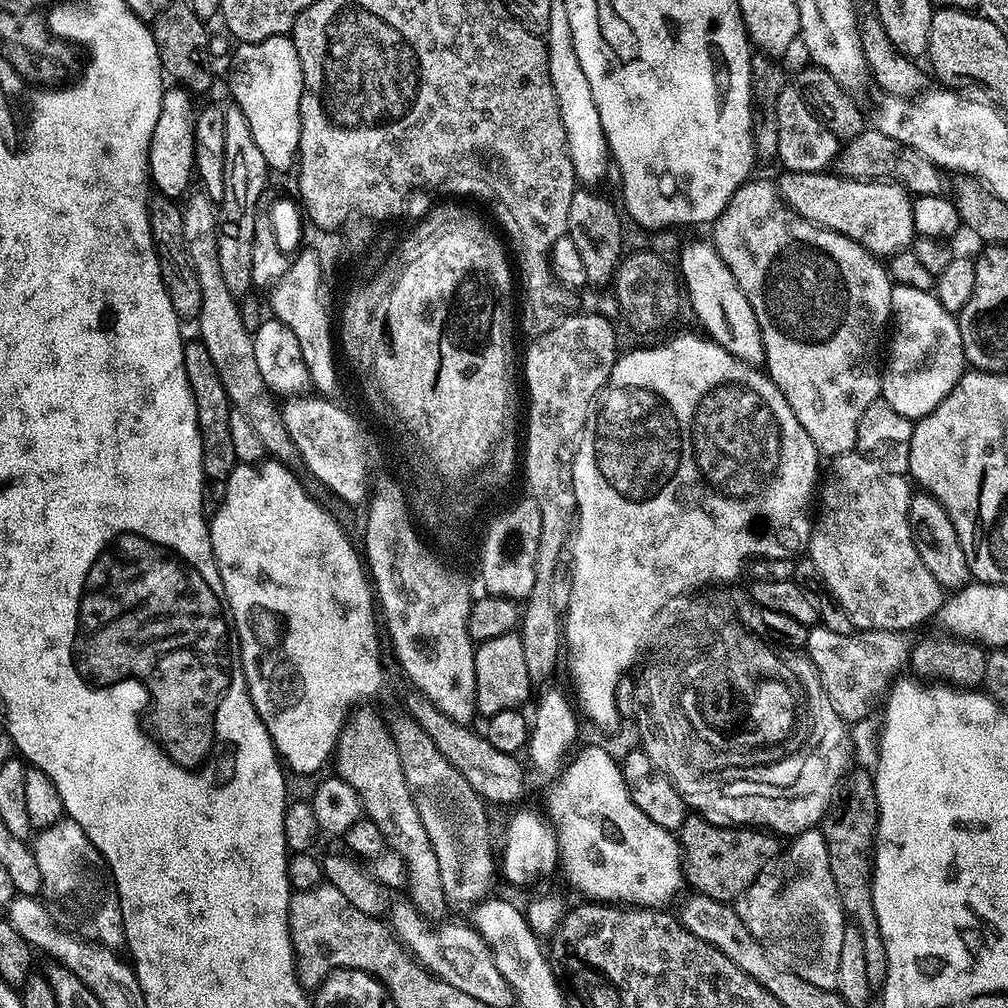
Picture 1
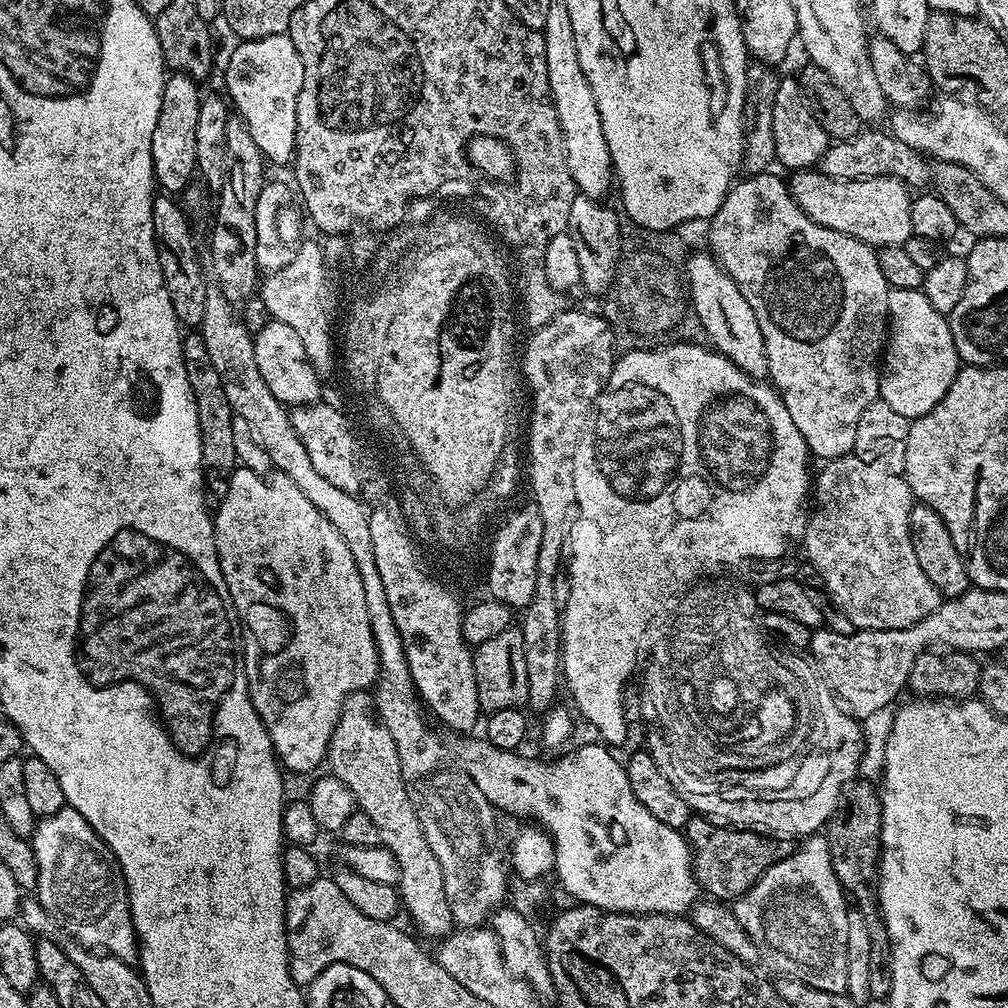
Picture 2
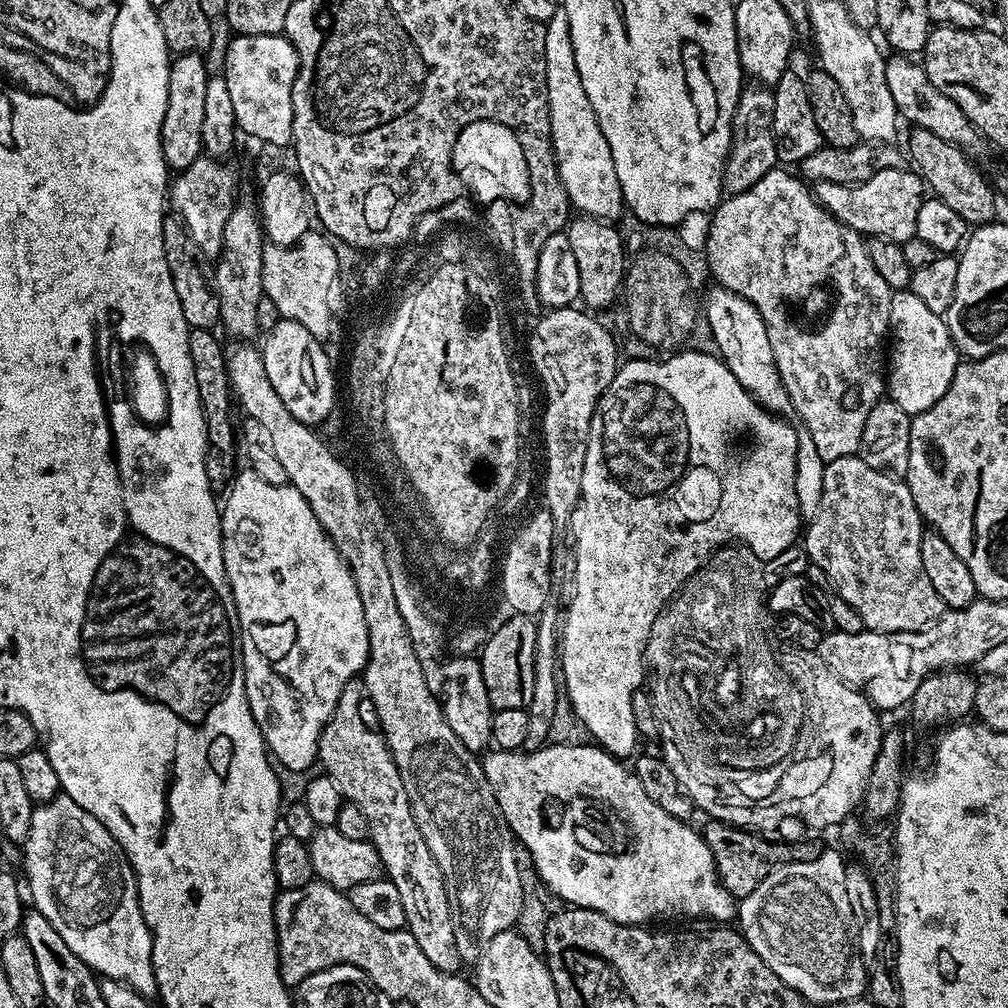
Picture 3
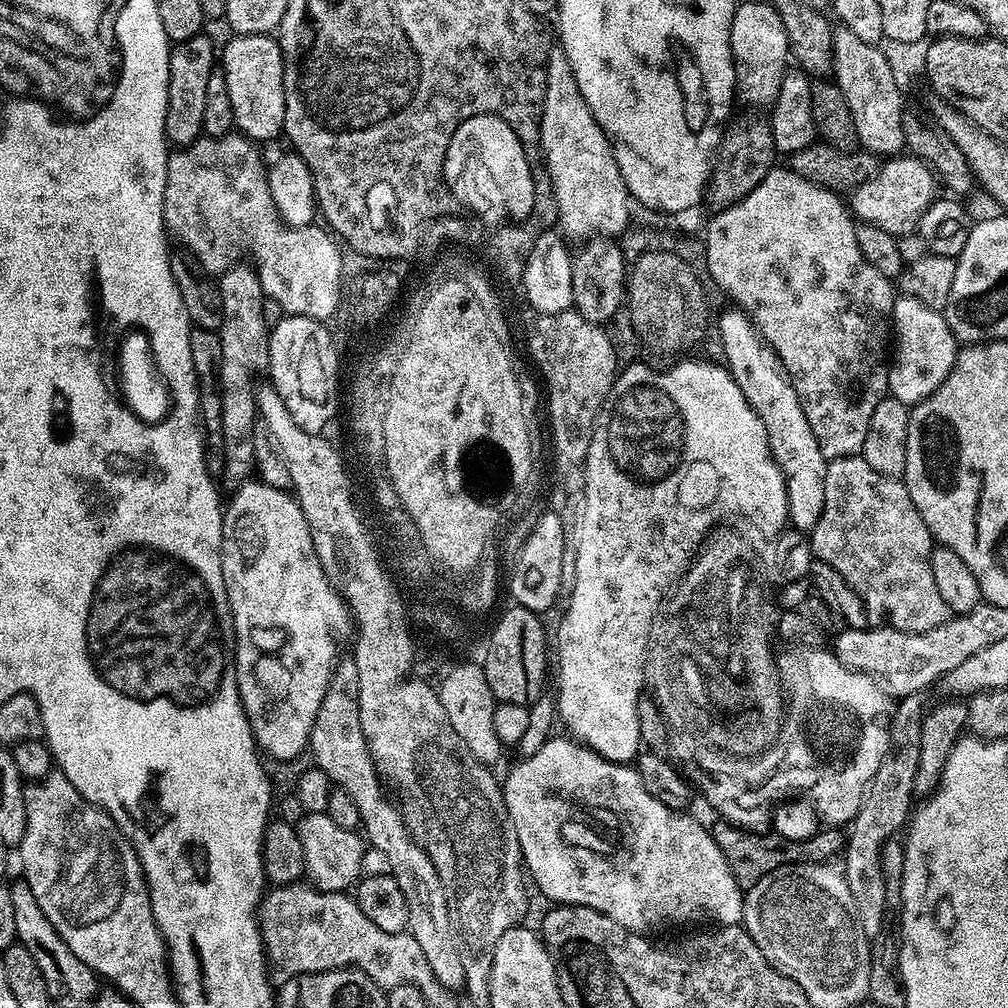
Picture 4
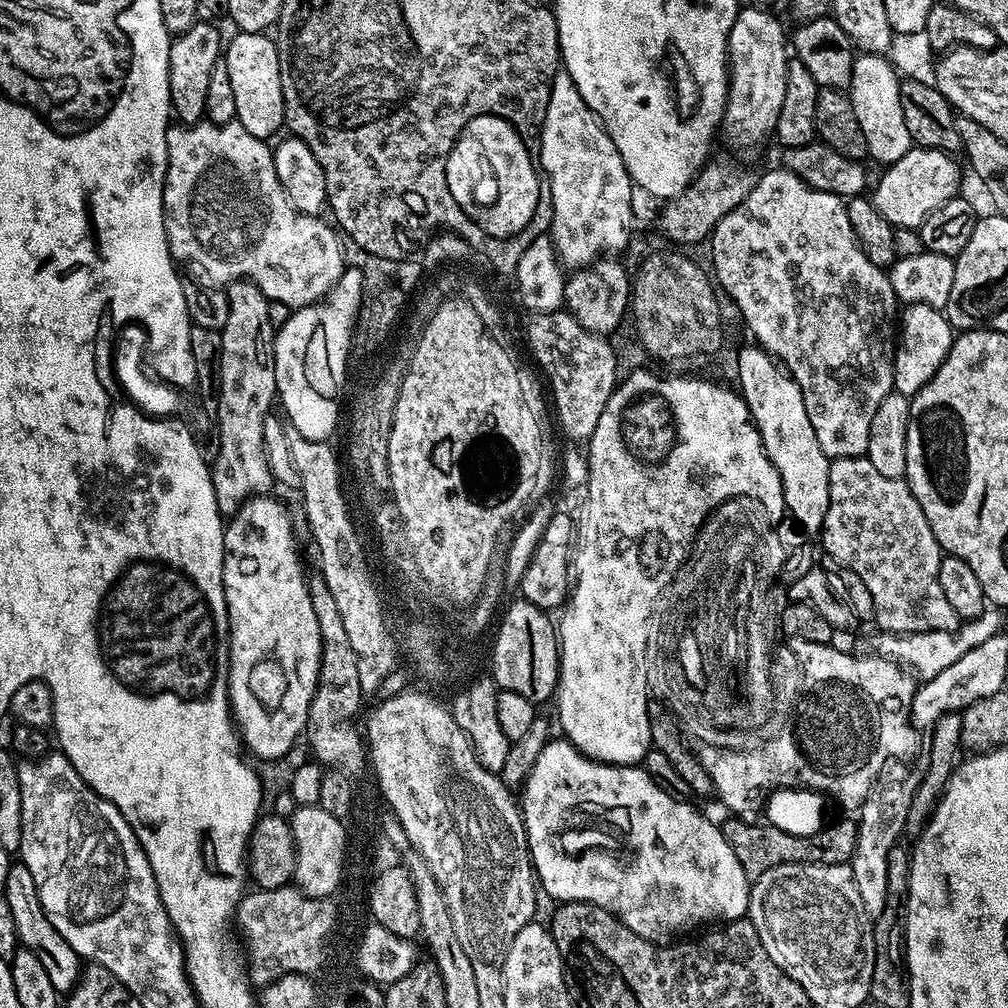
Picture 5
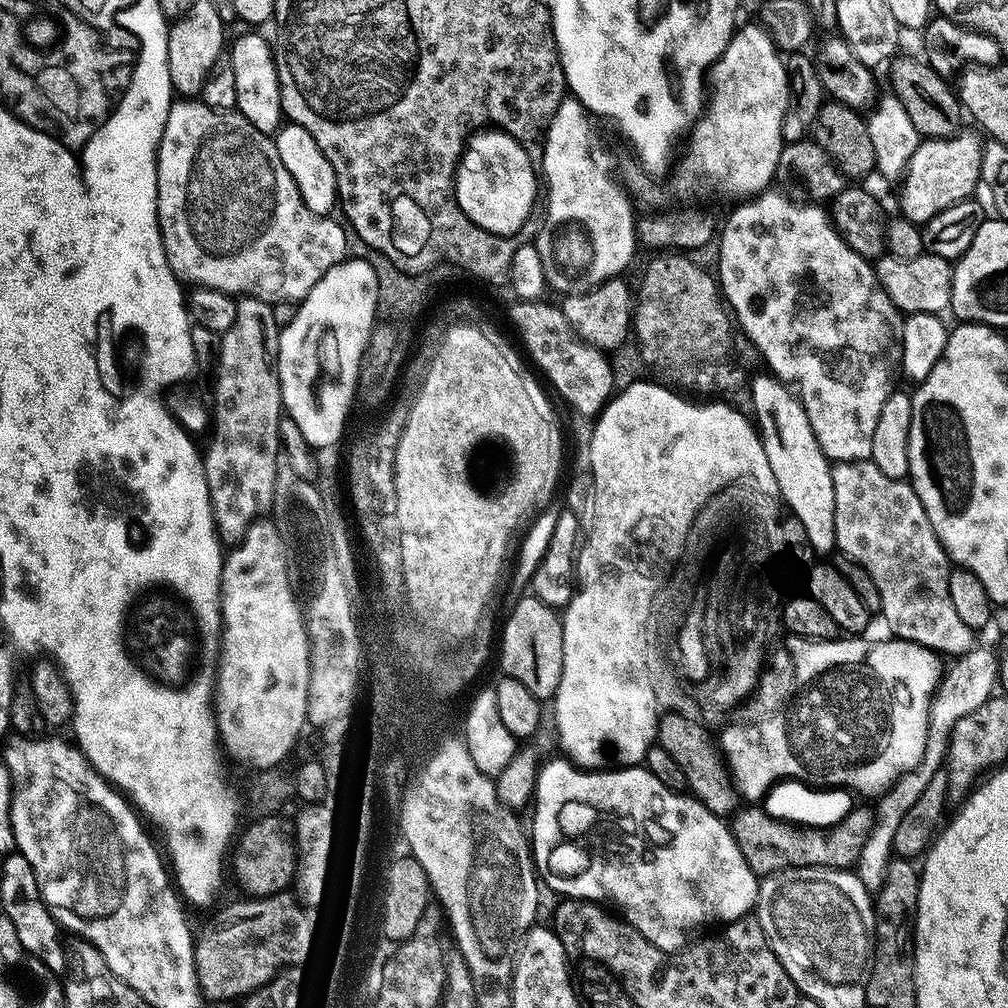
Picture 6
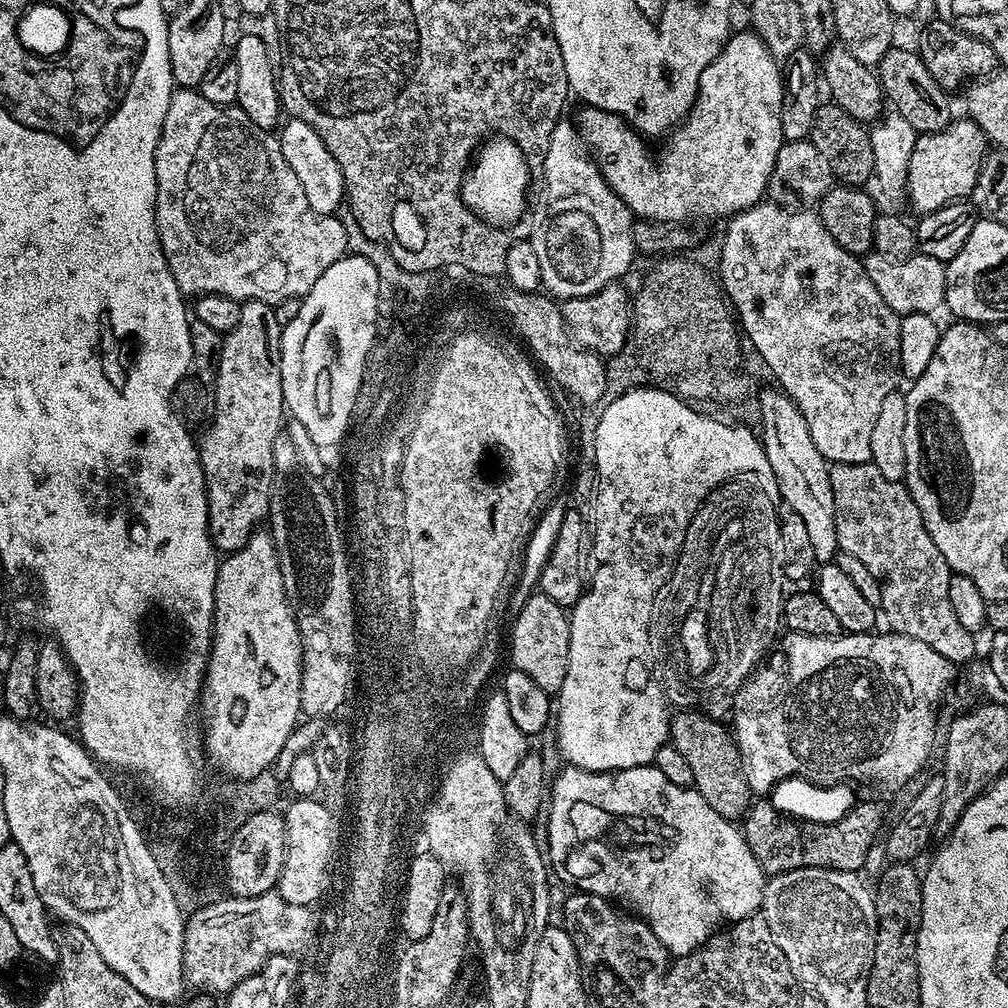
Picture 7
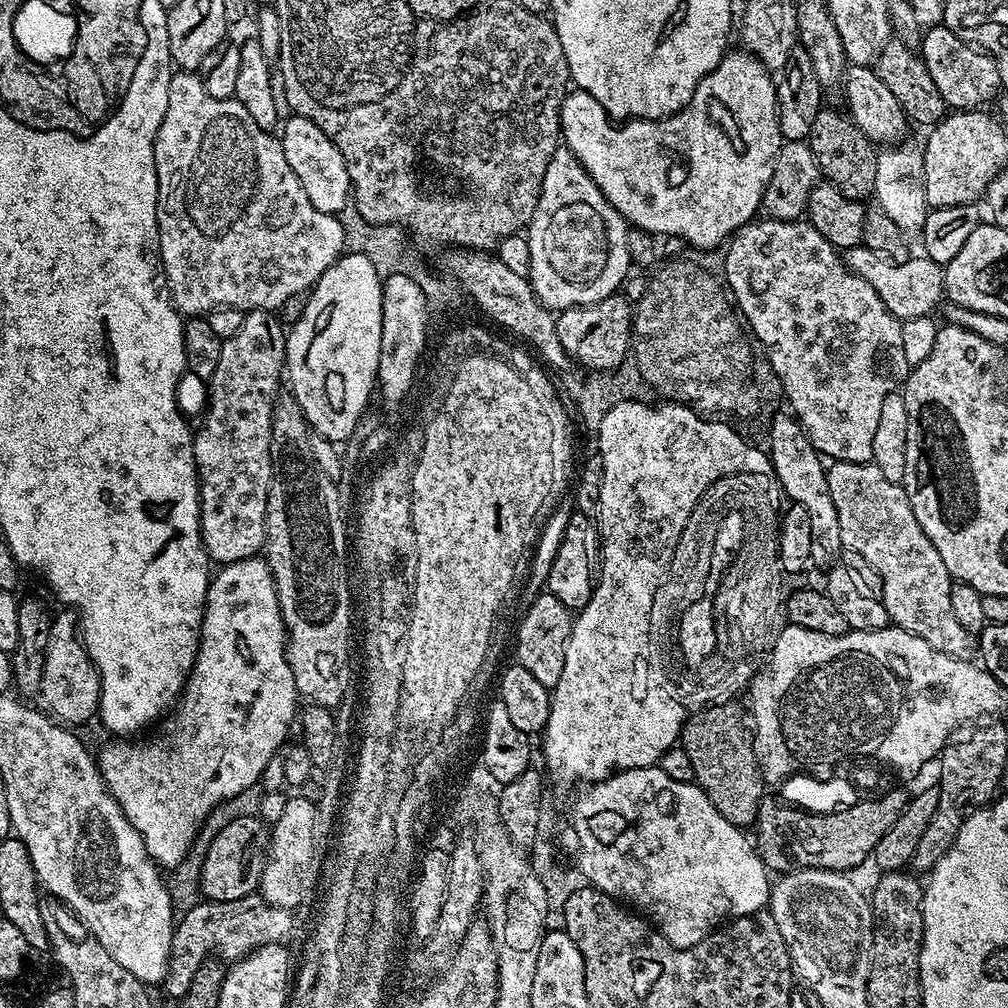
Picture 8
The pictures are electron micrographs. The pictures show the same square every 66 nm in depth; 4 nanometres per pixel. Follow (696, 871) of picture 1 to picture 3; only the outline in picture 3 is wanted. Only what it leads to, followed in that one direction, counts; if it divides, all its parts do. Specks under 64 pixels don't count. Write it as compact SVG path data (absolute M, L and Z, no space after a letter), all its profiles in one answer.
M709 819L708 825L702 828L702 835L706 846L710 846L710 854L714 858L716 873L720 884L733 898L743 898L770 874L770 870L779 864L802 862L810 860L814 855L814 848L807 842L785 843L780 838L769 838L767 835L757 835L746 828L725 824L722 820Z

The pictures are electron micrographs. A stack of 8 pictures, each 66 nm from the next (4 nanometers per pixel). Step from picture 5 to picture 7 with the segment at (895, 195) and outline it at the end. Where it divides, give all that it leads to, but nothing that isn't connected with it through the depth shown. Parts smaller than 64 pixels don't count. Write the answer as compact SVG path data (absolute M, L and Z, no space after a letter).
M970 118L953 119L948 127L940 132L926 132L917 135L913 156L910 158L908 170L907 203L912 203L912 208L917 214L927 214L946 207L955 201L963 201L971 197L971 192L976 188L976 180L981 179L982 165L986 155L986 137L984 131Z

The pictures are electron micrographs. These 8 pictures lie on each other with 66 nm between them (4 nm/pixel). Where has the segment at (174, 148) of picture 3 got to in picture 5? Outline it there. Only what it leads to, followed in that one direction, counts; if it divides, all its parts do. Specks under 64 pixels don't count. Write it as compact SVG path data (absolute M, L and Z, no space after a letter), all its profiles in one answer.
M198 22L186 30L186 34L175 37L168 45L168 85L170 86L170 98L172 99L172 112L181 125L198 124L205 119L206 89L210 87L210 74L214 66L222 58L222 40L220 44L220 32L212 24Z

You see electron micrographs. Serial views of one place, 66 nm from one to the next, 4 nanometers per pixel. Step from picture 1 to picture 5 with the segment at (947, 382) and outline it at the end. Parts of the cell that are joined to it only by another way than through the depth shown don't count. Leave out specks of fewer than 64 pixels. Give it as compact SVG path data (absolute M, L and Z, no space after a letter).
M926 304L907 305L898 320L893 389L909 398L915 396L918 390L922 390L922 386L930 382L930 378L934 378L934 374L938 374L938 366L942 366L953 339L954 329L941 309Z

